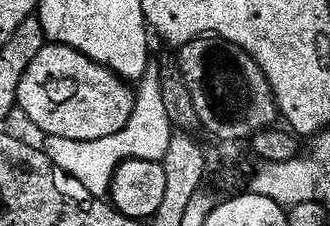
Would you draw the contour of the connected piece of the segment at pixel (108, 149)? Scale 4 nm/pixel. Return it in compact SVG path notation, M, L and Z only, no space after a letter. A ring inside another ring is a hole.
M151 68L138 83L135 112L124 130L113 136L105 136L101 140L65 140L48 137L45 152L49 160L53 160L53 164L61 167L69 176L81 180L81 184L85 184L89 192L110 191L111 181L123 162L129 162L133 158L146 162L162 162L169 152L172 137L173 127L169 120L169 112L165 112L165 100L161 100L159 70Z

